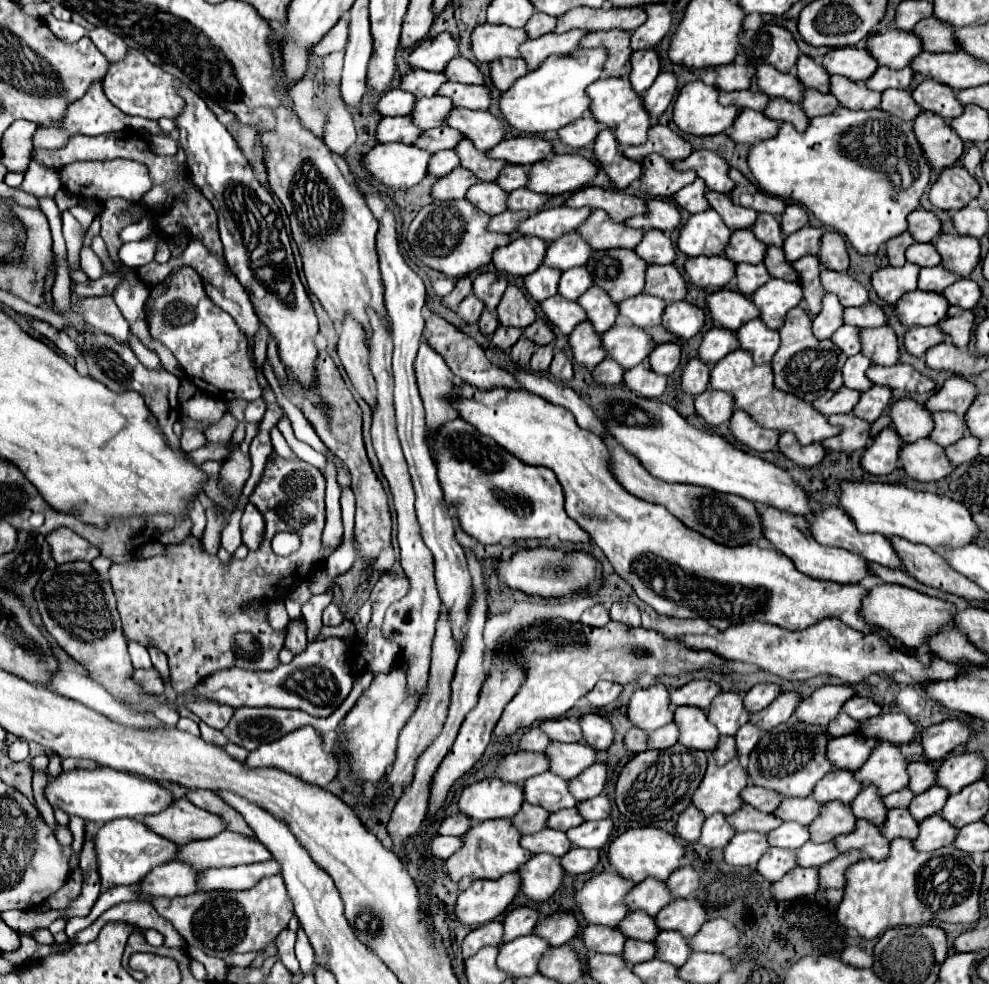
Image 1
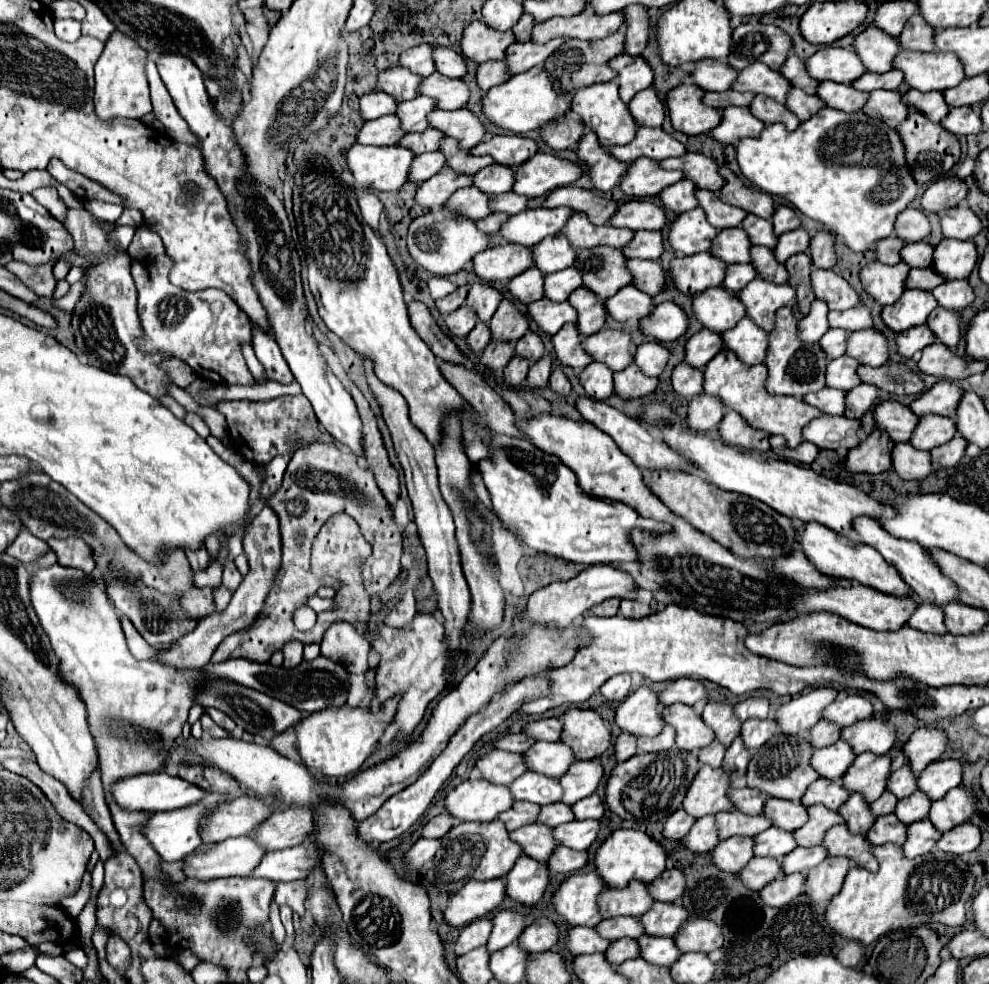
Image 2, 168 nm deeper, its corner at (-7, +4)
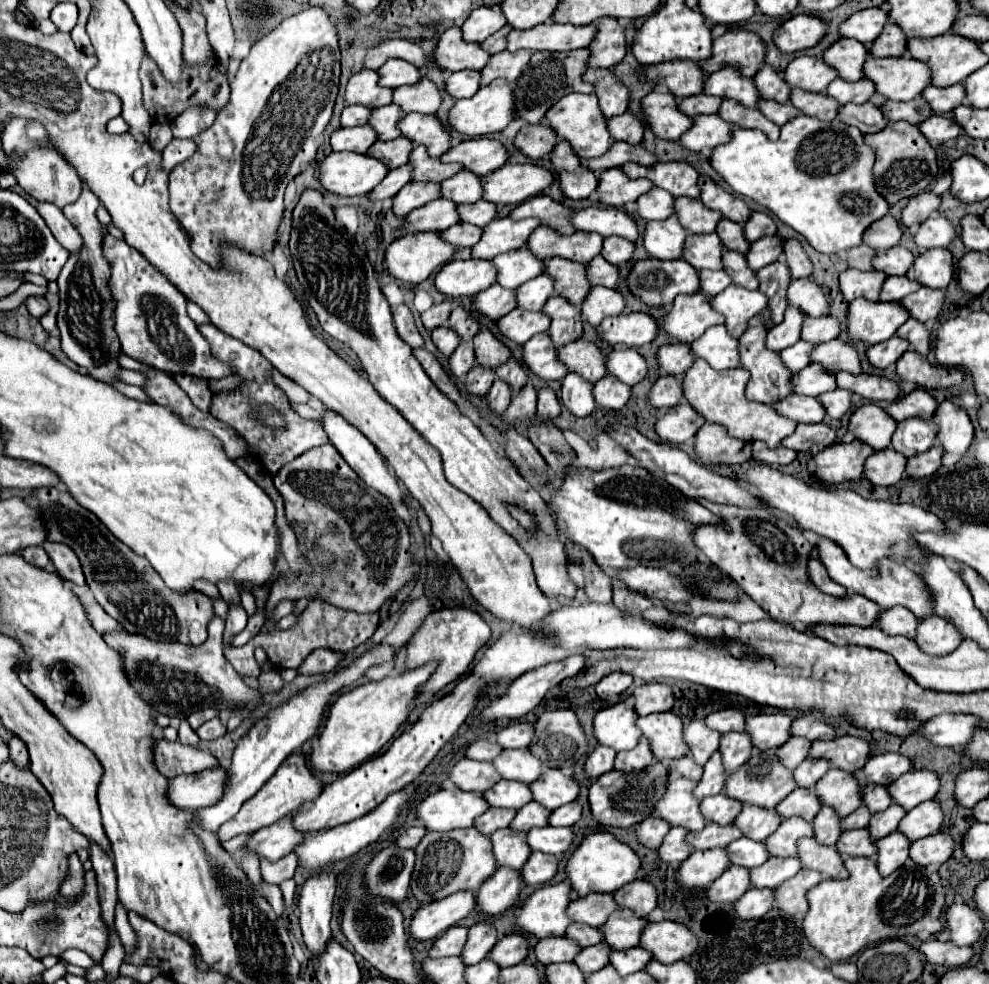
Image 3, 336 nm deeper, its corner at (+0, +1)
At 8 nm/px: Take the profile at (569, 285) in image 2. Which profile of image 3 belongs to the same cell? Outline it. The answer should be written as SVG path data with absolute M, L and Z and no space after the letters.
M543 273L517 289L517 307L525 311L541 311L551 295L553 295L553 279L549 279Z

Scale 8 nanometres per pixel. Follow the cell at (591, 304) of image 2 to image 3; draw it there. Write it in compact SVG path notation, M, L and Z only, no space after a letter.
M559 295L549 297L543 309L545 315L551 317L551 327L549 327L549 337L555 347L567 345L571 341L577 341L583 333L583 321L581 321L581 311L579 307L567 303Z

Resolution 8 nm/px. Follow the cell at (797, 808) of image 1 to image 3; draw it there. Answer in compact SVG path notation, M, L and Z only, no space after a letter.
M743 805L741 813L735 817L733 825L753 841L765 841L781 823L781 817L773 809L759 809L753 805Z

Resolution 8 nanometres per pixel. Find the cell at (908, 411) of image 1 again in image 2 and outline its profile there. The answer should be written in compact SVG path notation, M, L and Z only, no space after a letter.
M896 400L880 402L874 410L874 418L876 424L884 428L894 442L910 442L910 436L920 422L920 418L908 406Z

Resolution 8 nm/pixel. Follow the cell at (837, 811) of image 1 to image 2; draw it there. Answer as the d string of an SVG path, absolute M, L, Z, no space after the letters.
M814 804L808 808L808 816L810 820L796 830L796 840L798 840L798 846L816 846L816 844L822 844L824 842L824 834L836 826L836 824L844 824L844 818L822 806L822 804Z

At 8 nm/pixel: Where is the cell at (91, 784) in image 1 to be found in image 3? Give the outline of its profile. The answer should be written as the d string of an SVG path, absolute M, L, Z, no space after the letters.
M225 767L205 769L193 775L181 775L171 781L169 801L181 809L201 809L217 803L229 781L229 771Z

